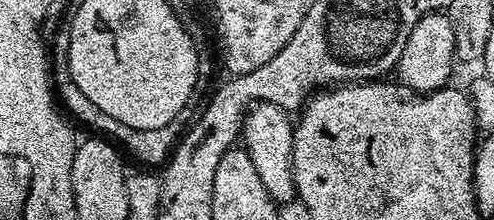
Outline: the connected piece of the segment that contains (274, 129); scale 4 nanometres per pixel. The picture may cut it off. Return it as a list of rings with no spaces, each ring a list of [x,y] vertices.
[[[259,101],[250,105],[241,126],[240,140],[247,155],[251,155],[251,164],[255,166],[263,187],[267,187],[267,195],[271,195],[271,199],[278,203],[297,197],[297,184],[293,174],[294,128],[294,118],[270,101]]]

